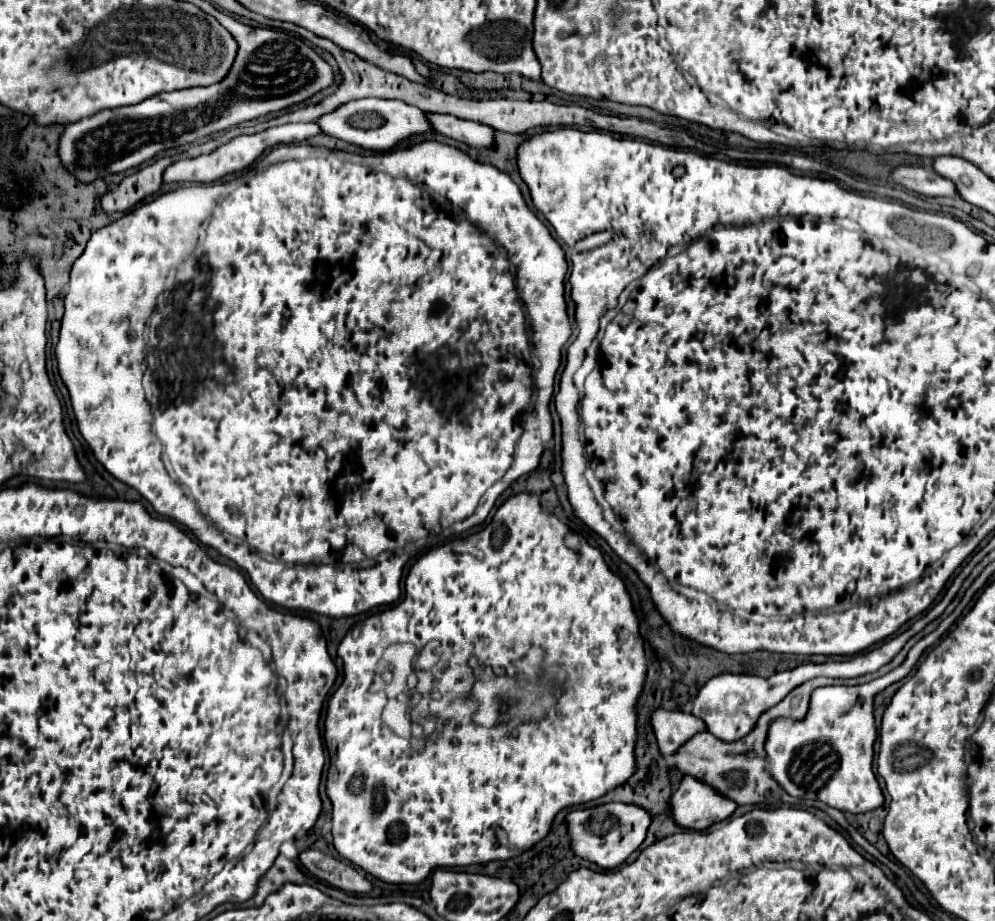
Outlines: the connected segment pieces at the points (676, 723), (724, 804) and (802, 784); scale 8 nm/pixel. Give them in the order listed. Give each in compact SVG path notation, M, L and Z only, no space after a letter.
M658 708L652 712L652 730L664 758L672 756L680 744L684 744L694 734L706 730L704 722L682 710Z
M684 776L678 790L672 794L672 818L680 828L706 830L716 822L732 816L736 804L718 796L692 776Z
M966 594L962 606L958 606L958 610L944 618L932 634L924 636L916 646L912 646L906 660L890 674L860 686L816 688L810 696L804 720L792 720L782 716L772 720L772 724L768 726L768 740L764 742L764 750L768 756L768 774L794 798L820 800L836 810L850 814L878 810L884 804L884 794L872 772L874 742L878 736L874 726L874 696L890 684L908 676L920 654L932 644L936 644L952 628L952 624L962 616L970 600L972 598Z

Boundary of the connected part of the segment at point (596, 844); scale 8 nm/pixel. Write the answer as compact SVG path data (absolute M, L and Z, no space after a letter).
M602 804L596 808L572 810L566 816L566 830L570 836L572 852L578 858L594 862L600 868L618 868L646 838L650 826L650 814L644 808L632 804Z

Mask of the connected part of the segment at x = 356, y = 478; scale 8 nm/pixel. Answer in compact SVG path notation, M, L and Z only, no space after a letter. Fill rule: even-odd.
M424 140L420 144L420 150L416 152L406 152L406 148L400 148L400 150L392 150L382 152L380 156L374 156L372 160L376 162L378 168L384 168L384 172L392 174L384 174L384 172L378 172L378 170L372 170L368 166L362 166L362 164L354 164L354 162L348 162L348 160L340 160L340 156L336 152L328 152L326 158L306 158L310 148L308 146L300 146L300 144L280 144L277 148L272 149L262 162L258 163L256 168L248 170L240 178L234 179L232 182L225 184L242 184L238 186L232 194L228 194L222 202L218 202L224 194L224 184L200 184L200 186L186 186L186 188L178 188L178 190L172 190L172 192L166 192L160 196L160 200L152 200L152 202L146 202L146 204L140 204L136 206L134 210L130 210L128 214L124 214L120 220L116 220L114 224L110 226L104 226L96 232L92 232L88 244L86 244L86 250L84 254L74 262L72 266L72 272L70 272L70 284L68 284L68 292L64 296L64 318L62 318L62 328L60 328L60 338L58 338L58 344L56 344L56 360L58 360L58 370L60 370L60 378L64 380L68 392L70 392L70 402L72 402L72 410L74 410L74 416L78 420L78 430L80 434L84 436L84 440L88 442L88 446L92 448L96 460L112 474L116 476L118 480L126 482L128 486L136 488L150 504L152 508L162 514L162 516L168 516L184 526L188 526L194 536L204 542L206 546L218 550L224 558L232 560L236 566L244 570L250 579L251 584L254 584L258 588L258 592L282 606L282 608L288 608L288 610L310 610L310 612L316 612L316 614L322 614L322 616L330 616L330 618L344 618L344 616L356 616L356 614L364 614L372 608L378 608L378 606L390 606L394 604L398 598L400 598L400 578L402 578L402 570L406 566L406 562L412 558L412 552L408 552L408 544L420 540L420 538L426 538L428 534L432 532L440 532L444 528L450 528L450 534L462 534L466 530L470 530L472 526L478 526L486 520L486 516L490 514L490 510L494 508L498 496L506 490L516 478L520 478L523 475L536 470L538 462L540 462L540 456L542 456L542 450L544 450L544 444L552 440L552 416L550 416L550 400L554 394L554 378L556 378L556 372L560 368L560 358L562 358L562 346L568 342L570 334L572 334L572 328L570 328L570 322L568 322L568 314L566 314L566 300L564 300L564 276L566 276L566 270L568 270L568 262L564 258L564 252L560 248L560 244L552 238L550 230L542 224L542 220L526 206L522 194L520 194L520 188L512 182L512 178L504 172L500 172L496 166L490 166L490 164L482 164L482 162L476 162L472 160L466 152L458 150L458 148L452 148L448 144L440 144L436 140ZM418 184L426 184L428 188L440 192L442 196L446 196L448 200L452 200L454 204L462 206L464 212L468 214L468 220L464 216L464 212L458 208L458 210L448 210L448 208L442 208L438 206L432 196L428 196L428 192L418 186ZM498 240L506 250L508 250L508 256L504 254L504 250L498 248L498 244L494 242ZM510 263L516 266L516 282L514 282L514 274L510 272ZM522 302L528 306L528 314L530 314L530 327L531 327L531 342L530 334L528 334L528 324L526 324L526 314L524 314L524 308L522 308ZM532 356L538 358L538 362L534 364L532 362ZM180 360L192 360L192 364L196 364L196 368L200 366L200 372L198 374L186 374L184 380L180 380ZM190 378L192 382L196 382L190 390Z

